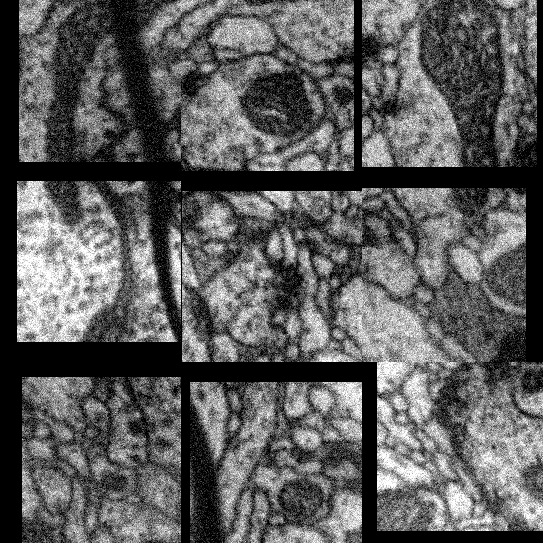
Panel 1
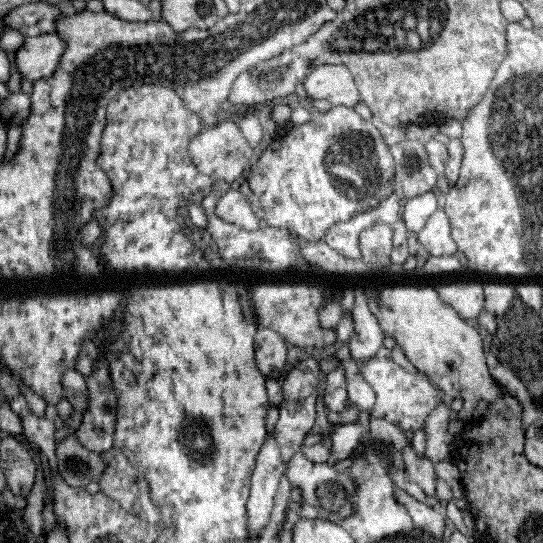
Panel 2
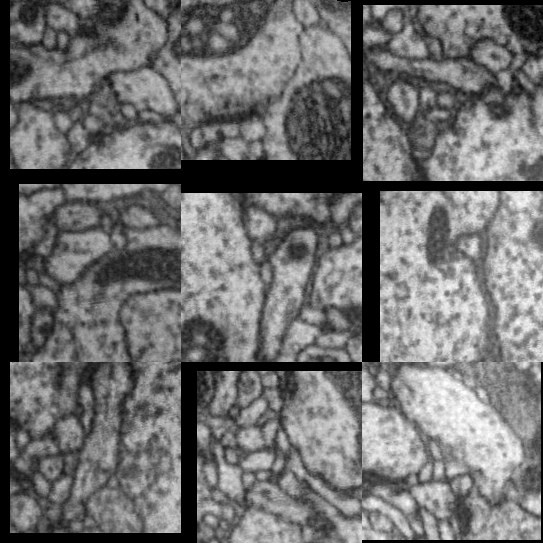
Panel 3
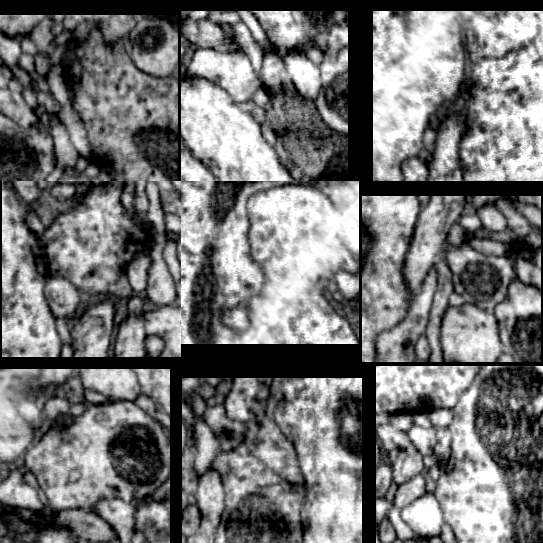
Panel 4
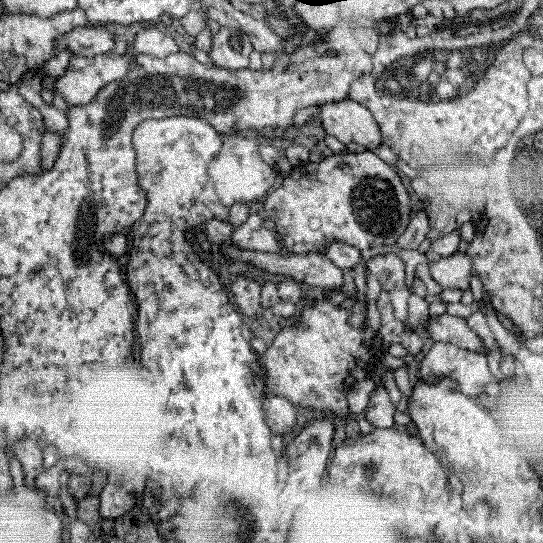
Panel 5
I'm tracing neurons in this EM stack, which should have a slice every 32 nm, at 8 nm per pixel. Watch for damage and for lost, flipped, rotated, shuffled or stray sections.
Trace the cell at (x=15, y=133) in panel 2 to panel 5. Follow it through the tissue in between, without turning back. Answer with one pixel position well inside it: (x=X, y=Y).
(x=51, y=143)

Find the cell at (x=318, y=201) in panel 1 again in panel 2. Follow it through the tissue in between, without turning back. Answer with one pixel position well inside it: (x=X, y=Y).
(x=376, y=243)

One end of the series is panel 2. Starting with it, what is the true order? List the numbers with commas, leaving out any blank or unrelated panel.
2, 1, 4, 5, 3

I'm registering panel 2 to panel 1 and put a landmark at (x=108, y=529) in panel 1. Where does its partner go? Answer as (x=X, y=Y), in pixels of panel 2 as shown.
(x=65, y=517)

